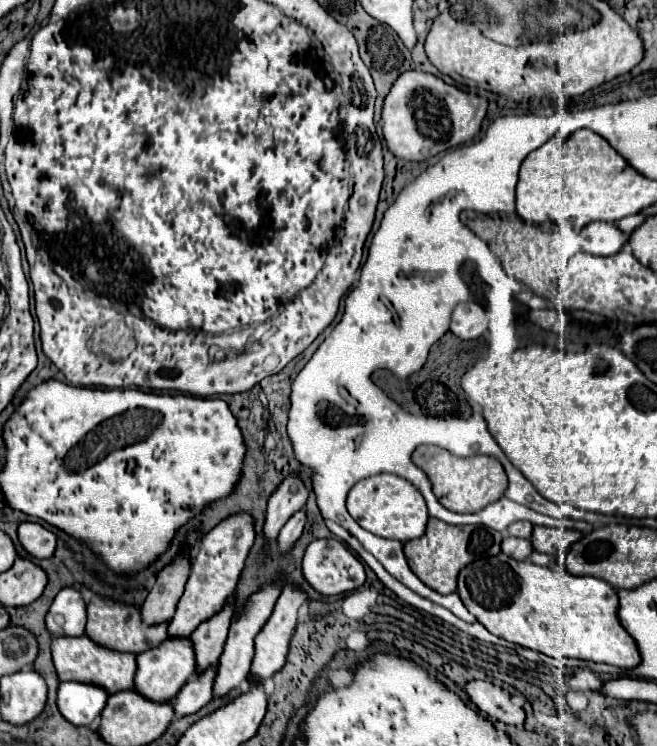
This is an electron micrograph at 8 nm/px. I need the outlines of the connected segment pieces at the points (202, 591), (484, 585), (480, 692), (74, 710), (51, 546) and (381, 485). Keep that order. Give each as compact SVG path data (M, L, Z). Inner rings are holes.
M237 512L223 518L211 532L207 532L199 542L199 552L193 560L191 576L187 580L185 592L177 604L175 616L169 622L169 636L189 636L193 630L219 612L229 594L235 592L239 576L245 568L245 560L255 544L255 518L249 512Z
M497 554L467 564L459 574L457 592L467 610L481 624L485 624L489 632L519 646L543 652L551 658L581 658L627 670L637 668L641 664L641 652L637 648L637 642L631 638L629 632L625 632L625 628L617 618L619 612L617 590L613 590L613 586L609 586L605 580L593 576L573 576L567 570L537 566L531 560L517 562L505 554Z
M473 680L463 684L463 690L469 694L471 702L487 714L487 718L513 726L525 722L525 710L521 706L515 706L503 688L485 680Z
M61 682L57 706L59 712L75 726L89 726L105 708L109 692L99 684Z
M21 522L19 542L23 548L37 558L51 558L57 548L57 536L39 522Z
M377 474L357 482L347 496L347 510L365 530L399 542L423 536L429 522L429 510L423 494L409 480L397 474Z

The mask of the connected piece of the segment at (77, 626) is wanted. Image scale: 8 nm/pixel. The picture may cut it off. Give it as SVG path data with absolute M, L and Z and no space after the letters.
M77 586L63 588L49 608L47 628L53 630L55 636L57 634L81 636L85 632L85 624L87 624L87 604L83 592Z

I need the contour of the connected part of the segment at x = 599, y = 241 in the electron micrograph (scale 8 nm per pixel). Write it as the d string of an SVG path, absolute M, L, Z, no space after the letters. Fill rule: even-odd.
M597 222L587 224L579 232L579 244L583 250L599 254L599 256L613 256L629 242L629 234L615 228L611 222Z

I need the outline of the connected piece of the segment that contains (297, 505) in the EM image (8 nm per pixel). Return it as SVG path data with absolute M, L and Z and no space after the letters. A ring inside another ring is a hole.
M289 474L277 490L269 498L267 508L267 520L265 520L265 536L269 540L275 540L283 524L293 516L297 510L305 506L309 498L309 490L305 482L299 478L299 474Z

